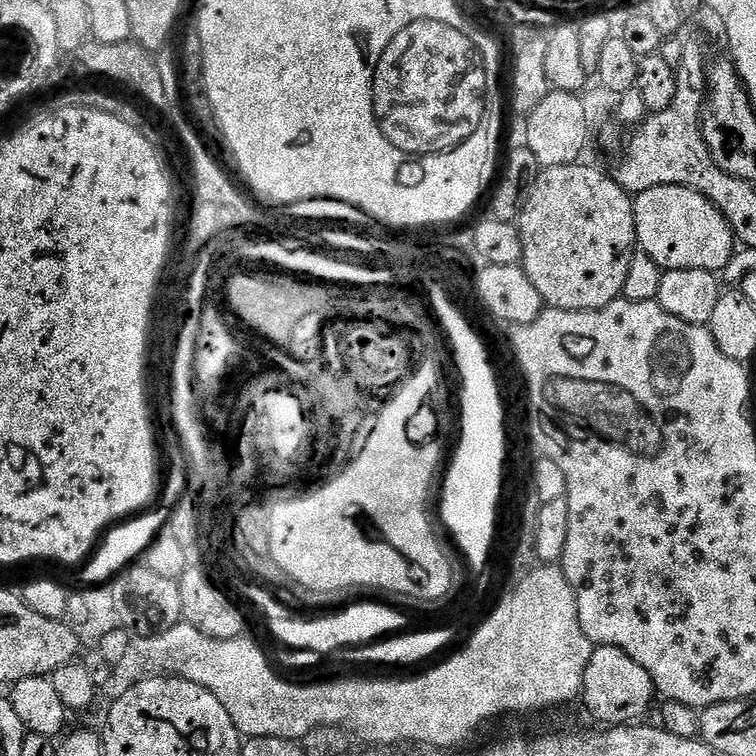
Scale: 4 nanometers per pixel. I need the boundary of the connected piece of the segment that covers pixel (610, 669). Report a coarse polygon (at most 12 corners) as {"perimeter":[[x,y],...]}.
{"perimeter":[[593,647],[582,701],[604,726],[648,712],[652,679],[630,654]]}

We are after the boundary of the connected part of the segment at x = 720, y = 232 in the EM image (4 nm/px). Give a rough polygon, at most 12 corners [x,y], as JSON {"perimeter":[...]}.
{"perimeter":[[654,186],[632,206],[661,270],[723,273],[732,227],[698,190]]}

